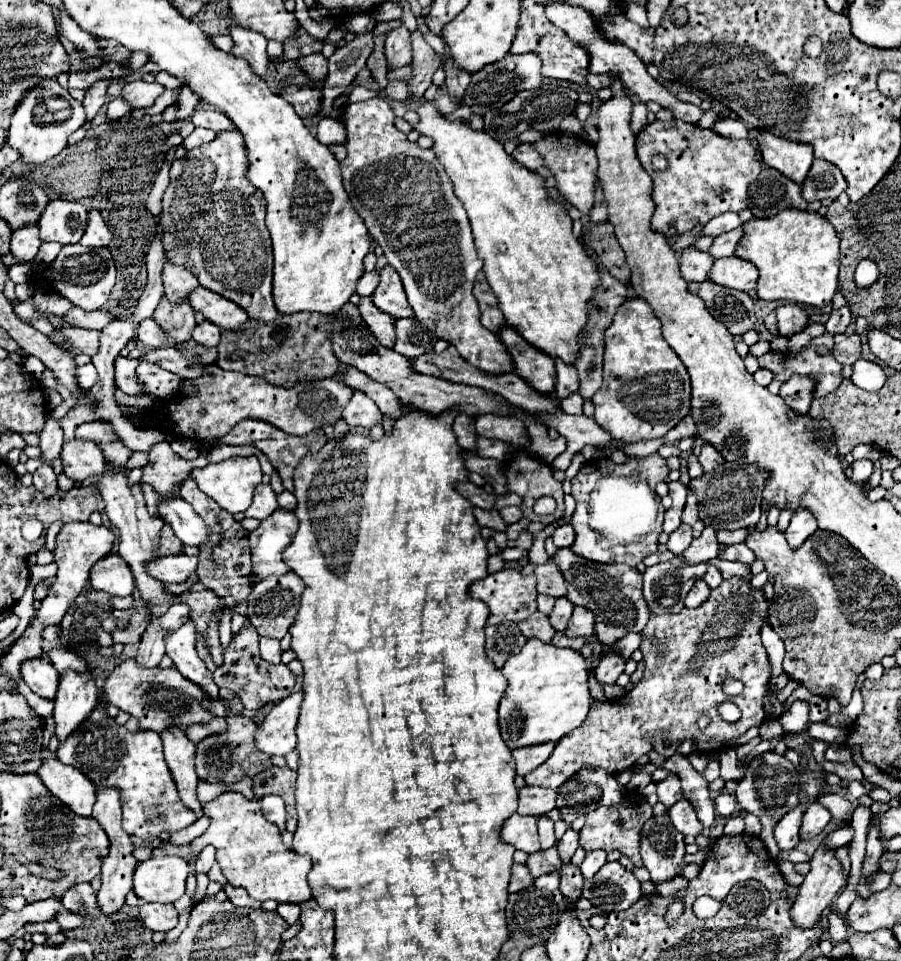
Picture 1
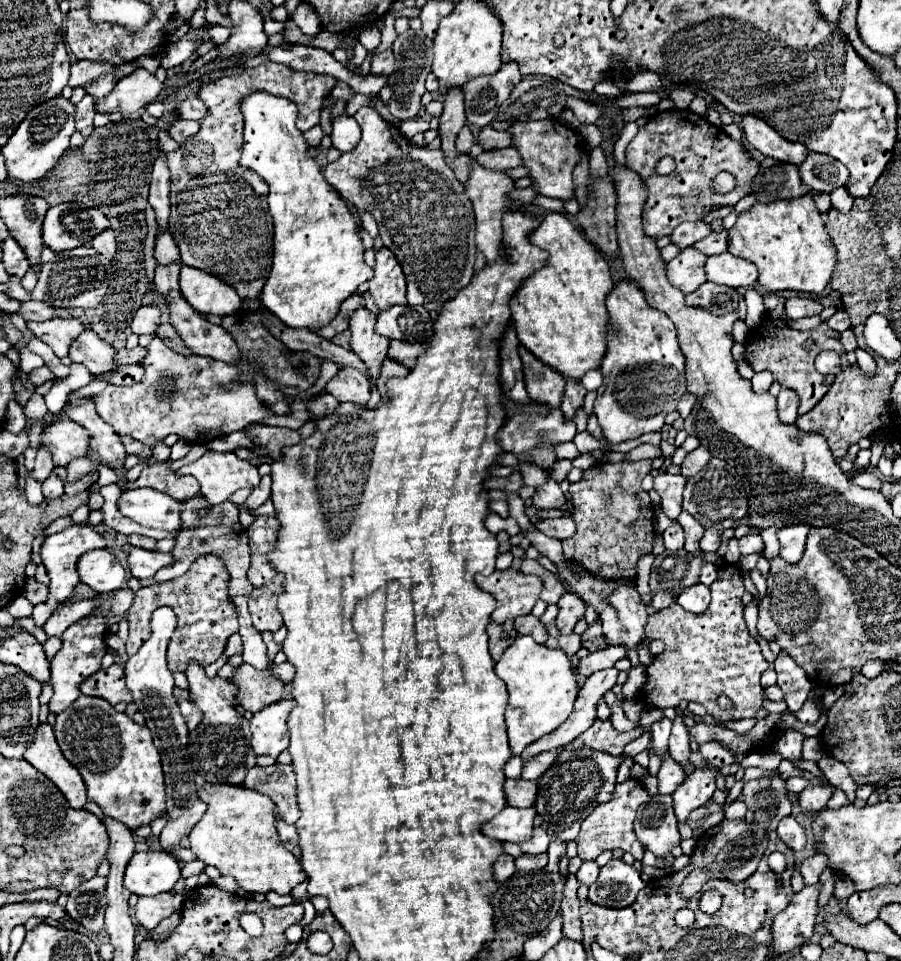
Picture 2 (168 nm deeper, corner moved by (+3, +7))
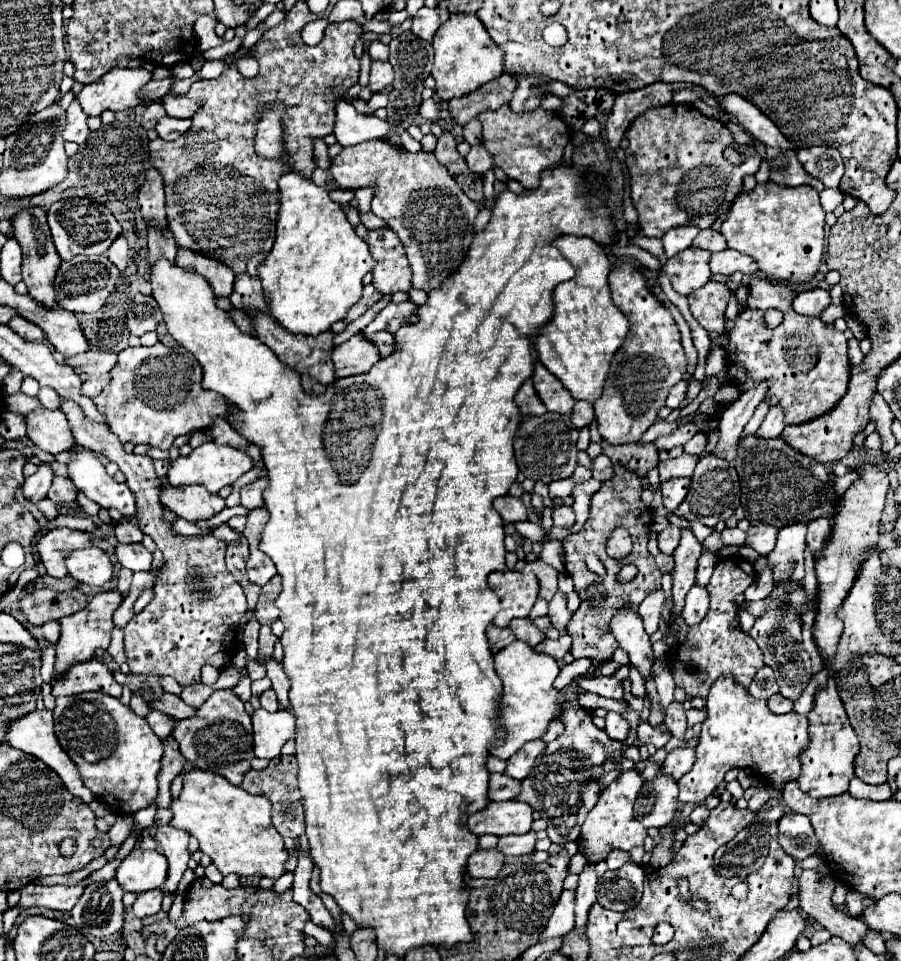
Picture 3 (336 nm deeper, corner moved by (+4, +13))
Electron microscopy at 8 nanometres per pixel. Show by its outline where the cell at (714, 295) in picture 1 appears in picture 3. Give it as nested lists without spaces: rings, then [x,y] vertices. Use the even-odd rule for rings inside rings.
[[[710,280],[708,284],[704,284],[702,288],[698,288],[688,296],[692,316],[708,332],[710,340],[716,342],[718,346],[724,346],[728,338],[724,324],[724,310],[728,306],[730,296],[732,290],[726,284],[714,280]]]

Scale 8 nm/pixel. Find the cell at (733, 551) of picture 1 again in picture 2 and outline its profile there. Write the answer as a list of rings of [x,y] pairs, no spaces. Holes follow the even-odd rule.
[[[749,532],[747,536],[743,536],[739,540],[739,550],[741,554],[753,554],[753,552],[763,552],[765,550],[765,544],[761,540],[761,534],[759,532]]]

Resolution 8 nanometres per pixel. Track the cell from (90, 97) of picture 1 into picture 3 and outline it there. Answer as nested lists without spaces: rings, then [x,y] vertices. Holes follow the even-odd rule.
[[[76,98],[72,100],[72,104],[70,104],[70,108],[68,108],[66,114],[68,114],[68,124],[66,124],[64,132],[62,132],[64,140],[76,142],[76,144],[84,144],[88,140],[88,136],[90,136],[90,128],[86,124],[88,116],[84,114],[84,110],[80,108],[80,104],[78,104]]]

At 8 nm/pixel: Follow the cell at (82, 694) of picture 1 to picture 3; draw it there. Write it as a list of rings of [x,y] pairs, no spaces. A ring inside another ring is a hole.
[[[100,592],[96,594],[90,604],[72,614],[72,616],[66,616],[60,620],[60,626],[62,626],[62,632],[60,632],[60,640],[56,644],[56,664],[54,664],[54,674],[64,674],[70,670],[70,666],[78,664],[78,662],[88,662],[94,658],[94,652],[100,648],[100,646],[108,646],[110,644],[110,632],[114,628],[114,622],[112,622],[112,614],[116,612],[116,608],[120,606],[122,602],[122,596],[118,592]]]

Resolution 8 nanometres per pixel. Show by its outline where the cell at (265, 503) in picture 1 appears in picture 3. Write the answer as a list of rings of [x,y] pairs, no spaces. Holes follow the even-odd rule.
[[[262,476],[258,480],[254,480],[252,484],[246,484],[240,494],[242,494],[242,506],[248,508],[248,510],[254,510],[254,508],[260,508],[264,506],[264,500],[262,500],[262,494],[268,486],[268,476]]]

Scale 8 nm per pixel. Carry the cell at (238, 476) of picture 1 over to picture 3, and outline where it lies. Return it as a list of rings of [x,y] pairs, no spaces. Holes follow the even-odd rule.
[[[206,442],[198,448],[194,448],[190,452],[190,456],[178,456],[178,460],[174,460],[170,464],[170,470],[166,474],[168,482],[172,486],[182,486],[182,484],[204,484],[208,488],[210,494],[218,494],[218,490],[222,490],[224,486],[234,484],[242,474],[246,474],[252,468],[252,460],[248,454],[238,452],[230,446],[220,446],[214,442]]]

